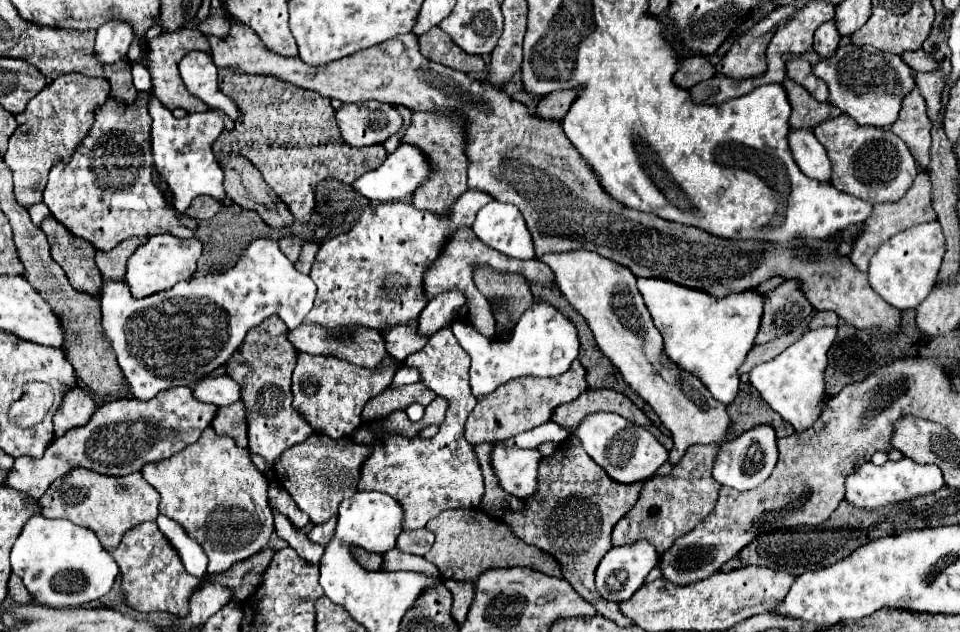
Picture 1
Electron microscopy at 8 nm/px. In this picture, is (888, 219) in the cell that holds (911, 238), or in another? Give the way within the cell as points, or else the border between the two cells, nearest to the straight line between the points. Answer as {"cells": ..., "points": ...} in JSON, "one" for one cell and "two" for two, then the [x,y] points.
{"cells":"two","points":[[867,274],[872,257],[880,248],[880,245],[886,243],[890,237],[894,237],[894,235],[914,227],[914,225],[937,220]]}

